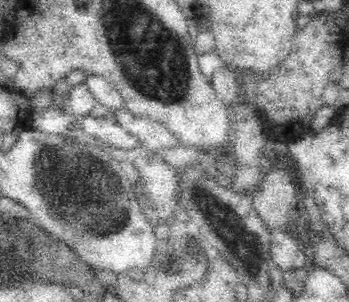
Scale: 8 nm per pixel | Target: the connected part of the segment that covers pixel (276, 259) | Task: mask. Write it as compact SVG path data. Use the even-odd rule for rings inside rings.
M272 229L271 258L274 265L282 272L286 270L304 269L307 259L295 236L281 233L277 229Z

